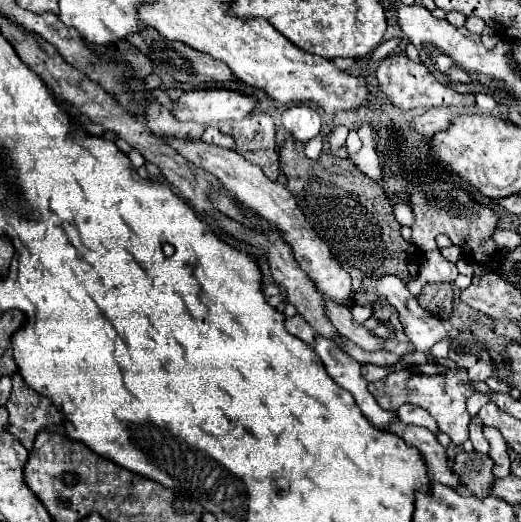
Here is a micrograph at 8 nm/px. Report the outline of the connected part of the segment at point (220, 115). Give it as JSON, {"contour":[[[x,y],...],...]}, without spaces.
{"contour":[[[194,90],[184,92],[174,102],[174,118],[194,120],[202,126],[214,126],[222,120],[242,120],[252,112],[256,102],[232,90]]]}

